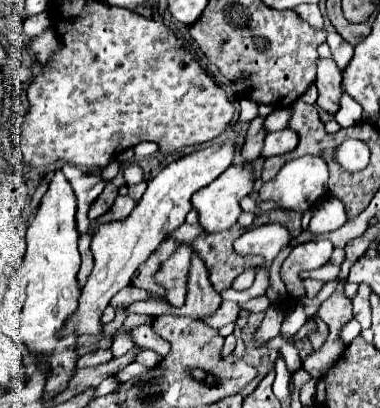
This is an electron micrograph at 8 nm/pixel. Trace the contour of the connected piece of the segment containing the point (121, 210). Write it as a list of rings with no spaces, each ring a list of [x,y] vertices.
[[[118,196],[116,202],[114,202],[114,206],[112,206],[106,214],[102,214],[102,216],[92,224],[92,230],[90,230],[90,232],[94,232],[94,228],[96,228],[98,224],[114,222],[114,220],[124,220],[124,218],[132,212],[134,206],[136,206],[136,202],[134,202],[132,198],[128,198],[128,196]]]

